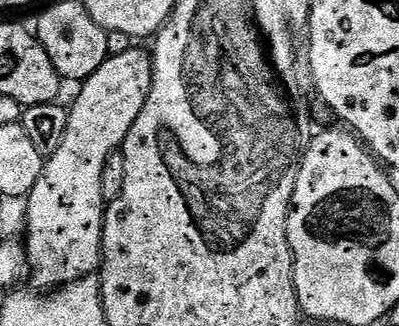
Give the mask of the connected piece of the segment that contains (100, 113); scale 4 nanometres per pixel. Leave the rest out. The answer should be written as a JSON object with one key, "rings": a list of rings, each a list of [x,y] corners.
{"rings":[[[130,48],[122,54],[112,55],[98,70],[80,83],[77,99],[68,107],[67,132],[63,132],[63,144],[45,158],[45,171],[31,188],[24,203],[29,227],[25,230],[23,245],[29,255],[31,282],[41,292],[52,292],[80,278],[94,273],[101,264],[101,233],[105,222],[107,199],[103,192],[103,168],[105,162],[125,145],[125,137],[135,124],[143,104],[151,92],[153,83],[153,60],[148,49]]]}

